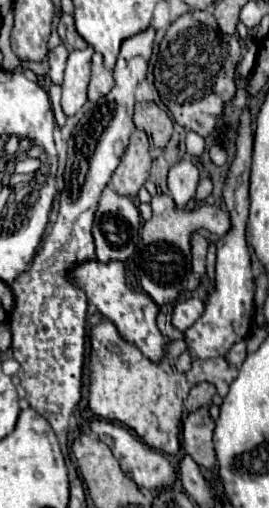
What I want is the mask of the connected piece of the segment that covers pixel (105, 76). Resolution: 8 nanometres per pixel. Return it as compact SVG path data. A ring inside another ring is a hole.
M94 53L92 55L92 79L88 85L88 99L96 103L100 97L104 97L114 85L112 71L102 65L102 55Z

